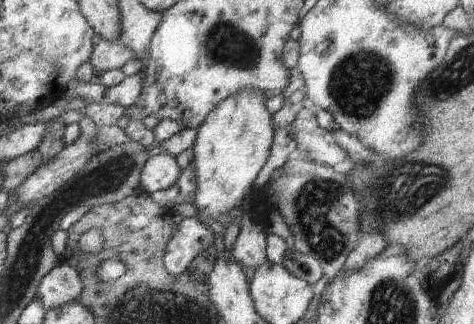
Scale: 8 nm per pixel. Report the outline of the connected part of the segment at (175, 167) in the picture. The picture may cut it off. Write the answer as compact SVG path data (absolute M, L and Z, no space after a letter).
M161 153L152 156L142 172L142 190L151 194L179 183L183 169L176 156Z

